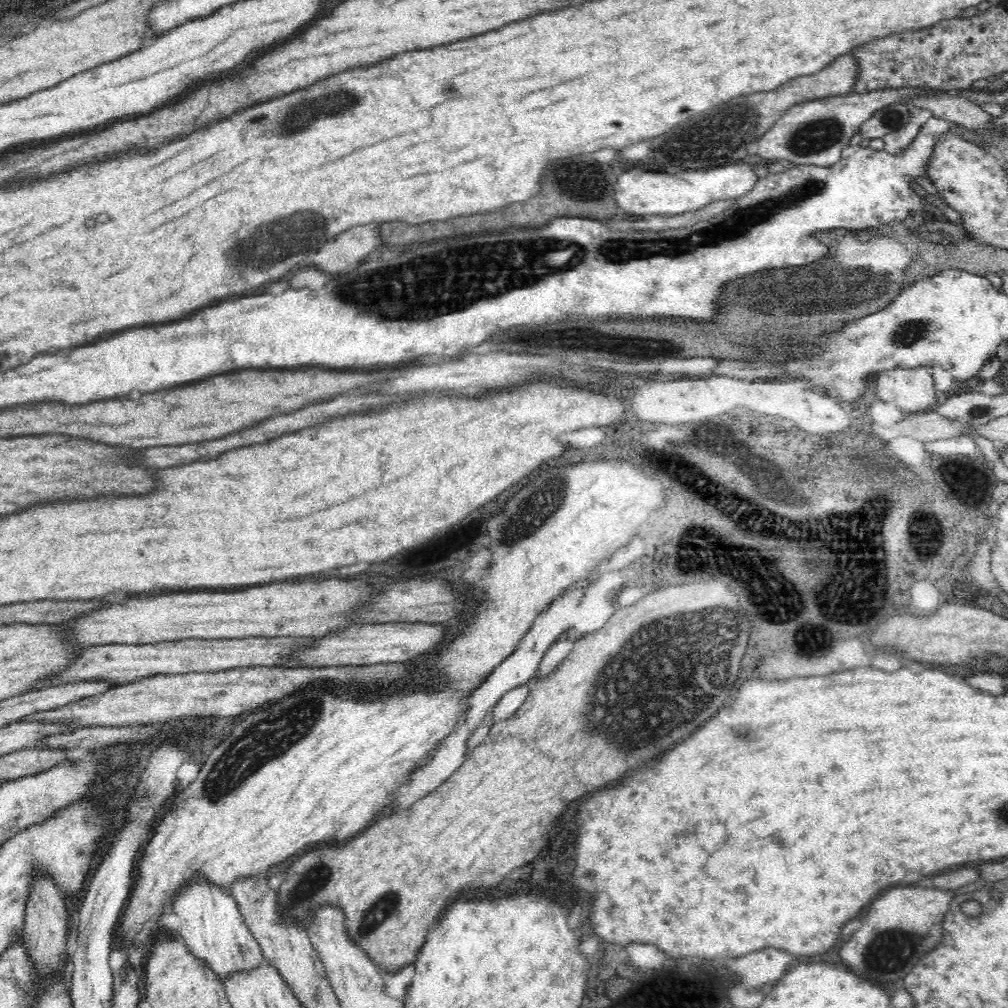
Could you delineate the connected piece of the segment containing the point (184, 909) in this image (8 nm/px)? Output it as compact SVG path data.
M206 883L192 884L188 892L179 893L180 900L175 900L176 908L173 908L178 918L178 936L193 958L211 971L222 986L236 975L247 975L263 966L265 956L245 926L237 902L229 895L229 891L217 890L216 886Z

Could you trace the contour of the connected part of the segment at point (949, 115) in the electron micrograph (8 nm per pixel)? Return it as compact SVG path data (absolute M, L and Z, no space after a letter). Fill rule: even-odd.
M954 94L918 95L911 101L916 108L929 110L934 117L964 125L964 128L974 129L976 133L988 129L989 121L992 120L992 115L986 113L980 105Z

